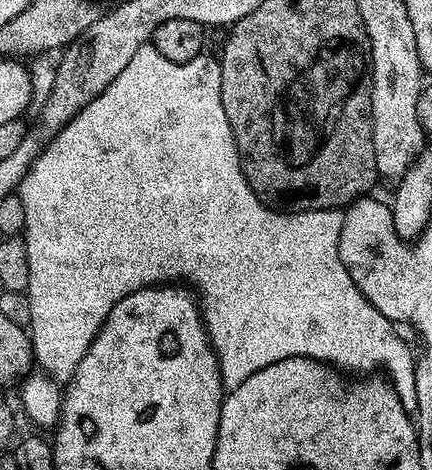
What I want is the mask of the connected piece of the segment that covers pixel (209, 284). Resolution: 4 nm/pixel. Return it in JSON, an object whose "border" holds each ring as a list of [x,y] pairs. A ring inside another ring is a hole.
{"border":[[[151,43],[143,45],[127,64],[126,69],[96,98],[87,102],[80,113],[55,134],[57,137],[53,139],[52,146],[36,162],[32,161],[29,164],[28,172],[20,180],[18,199],[24,208],[22,236],[30,267],[30,279],[26,290],[30,303],[27,328],[30,330],[35,364],[57,383],[71,381],[78,363],[82,363],[82,355],[86,355],[90,343],[94,343],[110,311],[114,311],[120,300],[134,291],[147,289],[157,283],[189,281],[184,283],[193,290],[197,289],[195,292],[198,294],[204,328],[208,331],[208,339],[216,353],[220,382],[224,384],[225,390],[238,388],[250,375],[262,371],[262,367],[273,365],[282,359],[305,357],[310,361],[335,367],[337,370],[349,369],[350,372],[356,373],[352,375],[368,375],[373,371],[383,371],[392,388],[400,396],[402,407],[411,410],[416,400],[414,353],[408,350],[407,343],[392,330],[395,329],[393,322],[378,312],[364,298],[362,291],[358,291],[354,279],[350,279],[350,271],[346,271],[340,258],[343,212],[339,209],[307,209],[301,213],[277,211],[262,205],[253,195],[252,188],[248,186],[245,170],[240,168],[236,140],[230,131],[226,111],[222,107],[220,62],[215,56],[208,56],[201,55],[184,64],[170,63],[168,59],[158,55],[158,51]]]}

